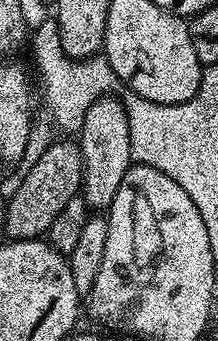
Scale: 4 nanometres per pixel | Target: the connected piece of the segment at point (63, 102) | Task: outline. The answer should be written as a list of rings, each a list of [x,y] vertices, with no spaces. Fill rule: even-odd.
[[[54,18],[48,19],[41,26],[34,28],[29,39],[29,48],[35,54],[35,63],[39,66],[39,75],[43,78],[43,103],[47,106],[47,115],[63,130],[63,133],[77,133],[83,127],[83,118],[98,99],[104,98],[120,82],[113,73],[105,57],[73,60],[64,55],[61,49],[59,26]]]

